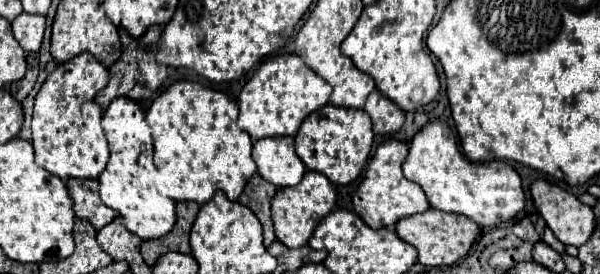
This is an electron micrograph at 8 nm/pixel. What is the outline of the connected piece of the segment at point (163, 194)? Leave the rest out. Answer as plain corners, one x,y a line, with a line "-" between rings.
115,98
109,108
105,110
103,116
103,128
109,140
109,162
105,172
101,172
99,176
99,196
101,200
111,206
123,220
123,226
127,226
129,232
137,234
141,240
153,240
153,238
161,238
165,236
176,222
176,205
177,200
171,200
167,194
167,182
165,176
155,168
153,164
153,142
151,142
151,132
149,132
149,124
147,124
147,112
149,109
142,109
137,102
129,100
129,98

